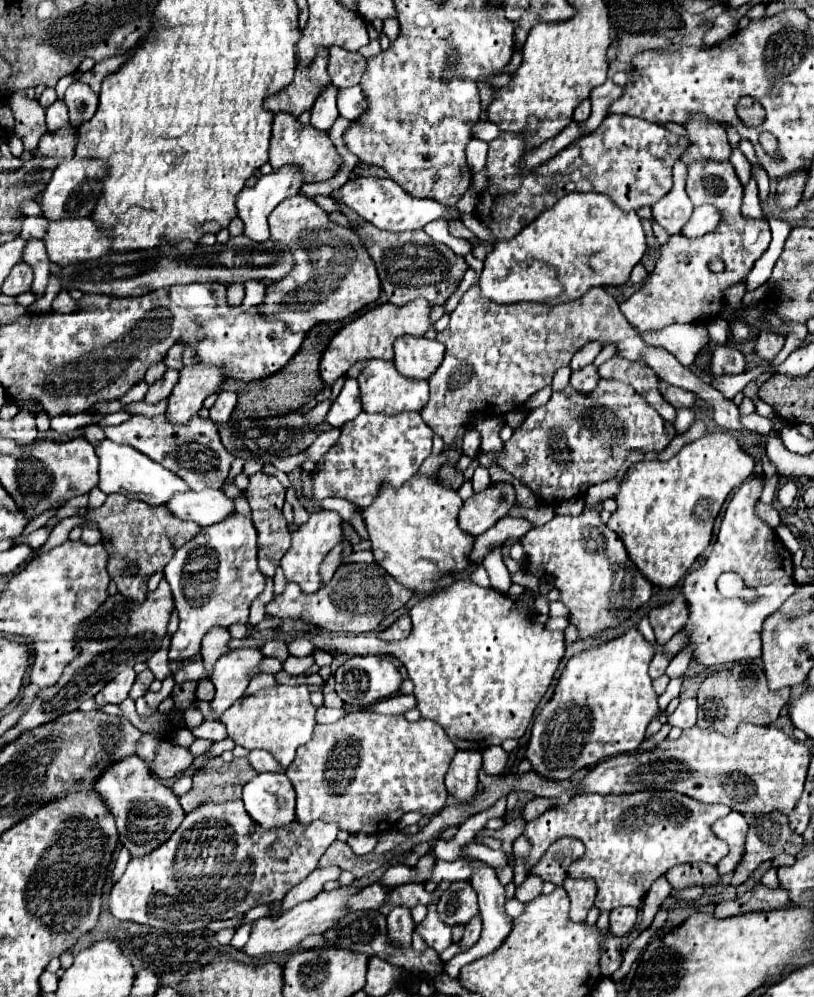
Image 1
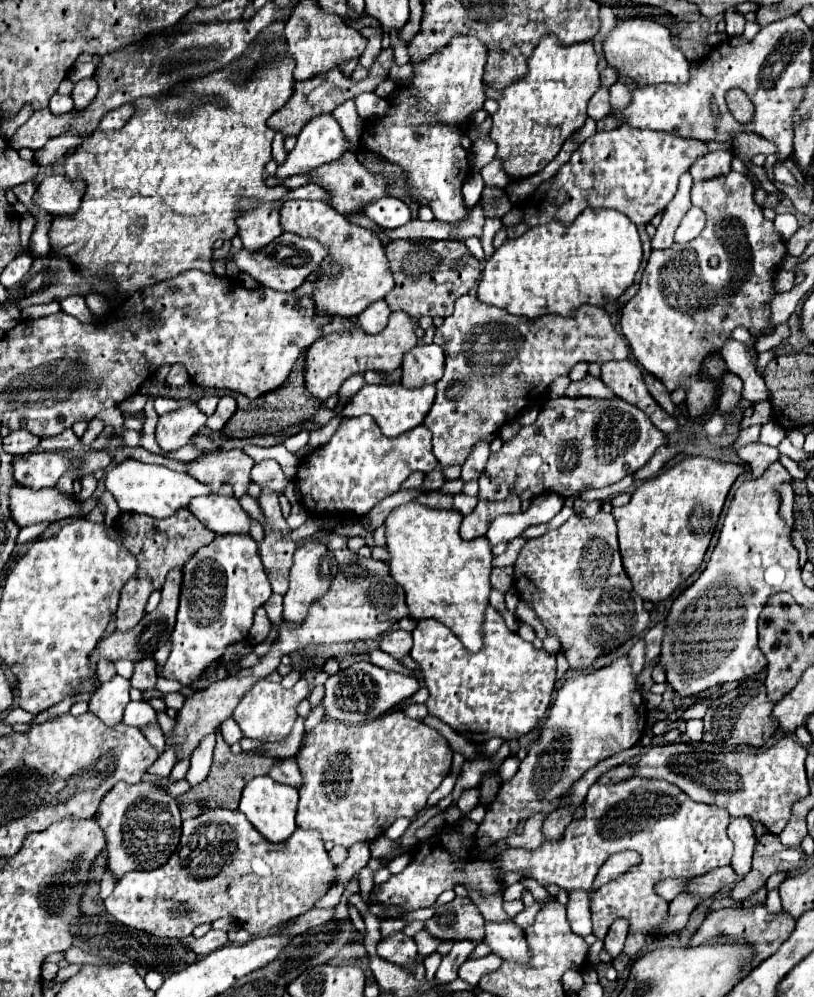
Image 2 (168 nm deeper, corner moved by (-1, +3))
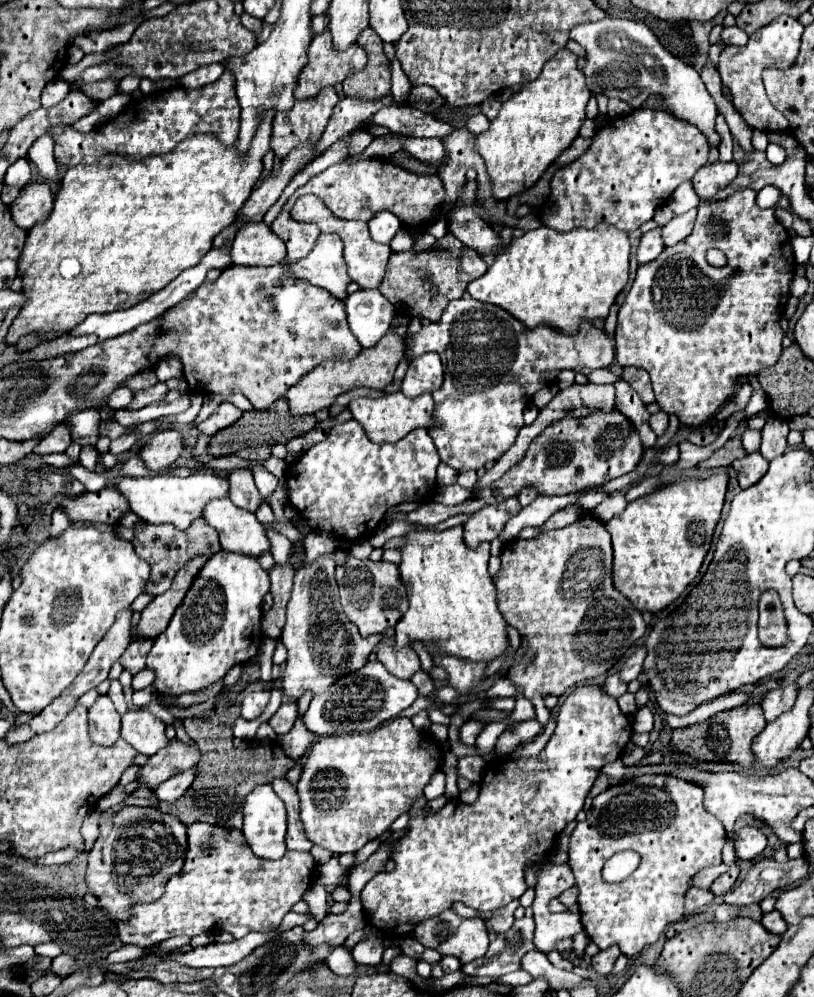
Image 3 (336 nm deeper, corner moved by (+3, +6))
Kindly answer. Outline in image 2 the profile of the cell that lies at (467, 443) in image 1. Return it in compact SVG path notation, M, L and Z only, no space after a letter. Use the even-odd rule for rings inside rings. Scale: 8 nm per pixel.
M480 439L478 443L474 443L466 463L462 465L462 479L464 481L470 481L470 479L478 479L480 477L480 471L484 469L486 461L488 461L488 455L490 455L490 443L486 439Z

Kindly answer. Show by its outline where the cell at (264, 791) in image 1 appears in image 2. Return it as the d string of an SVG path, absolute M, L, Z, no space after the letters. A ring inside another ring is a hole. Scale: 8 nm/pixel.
M260 775L254 777L242 791L242 799L240 799L240 811L248 817L248 821L264 835L268 837L268 841L272 843L280 843L284 839L288 839L294 829L296 829L296 803L298 803L298 789L290 787L290 785L282 785L276 783L272 777L268 775Z

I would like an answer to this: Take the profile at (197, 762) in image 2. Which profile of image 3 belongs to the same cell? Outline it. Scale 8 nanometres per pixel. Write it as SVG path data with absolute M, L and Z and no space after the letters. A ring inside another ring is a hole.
M194 768L188 772L182 772L180 776L172 776L172 780L166 780L164 784L160 784L160 788L156 788L154 794L158 800L172 804L184 796L184 792L192 784L192 780L194 780Z

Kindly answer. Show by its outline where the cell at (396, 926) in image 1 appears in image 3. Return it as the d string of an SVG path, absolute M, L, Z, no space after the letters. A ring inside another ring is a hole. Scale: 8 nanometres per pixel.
M400 954L400 956L394 958L394 962L390 964L390 972L398 974L398 976L404 976L404 978L414 978L414 976L418 976L416 964L418 964L418 962L416 962L414 958L408 958L408 956Z

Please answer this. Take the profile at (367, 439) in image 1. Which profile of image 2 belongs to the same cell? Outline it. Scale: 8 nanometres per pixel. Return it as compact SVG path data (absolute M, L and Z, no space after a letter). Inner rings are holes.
M362 415L342 419L334 437L318 447L304 465L300 461L296 485L308 511L314 509L316 513L350 513L362 517L384 497L396 493L410 473L428 473L434 467L436 457L432 453L432 433L428 427L420 425L398 437L386 437L370 415Z

